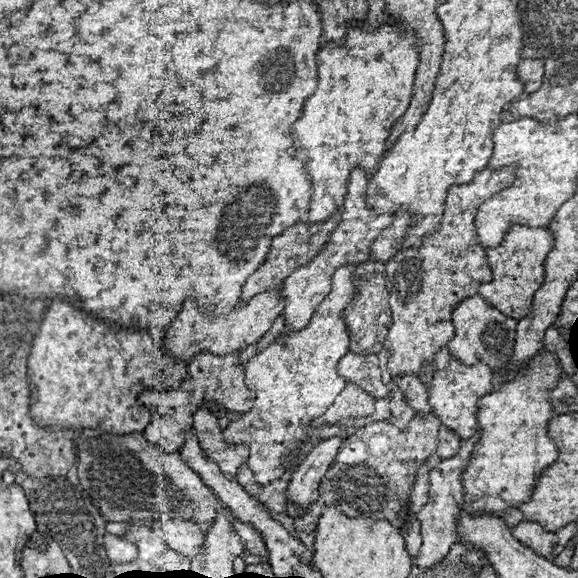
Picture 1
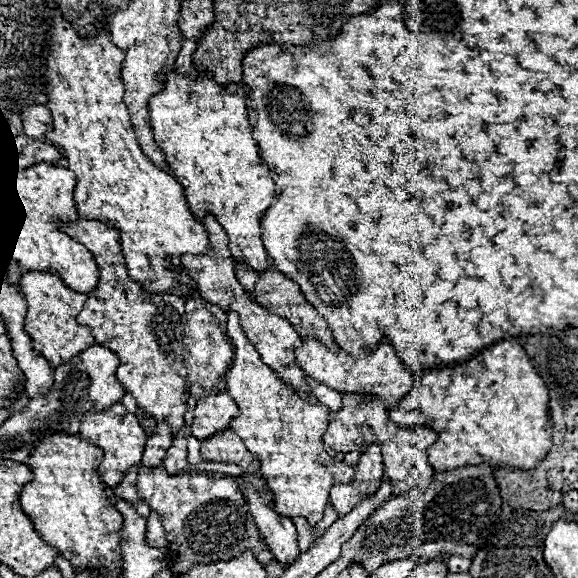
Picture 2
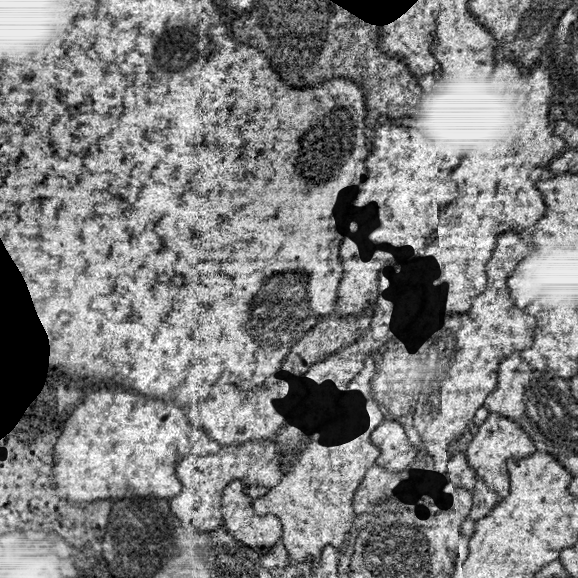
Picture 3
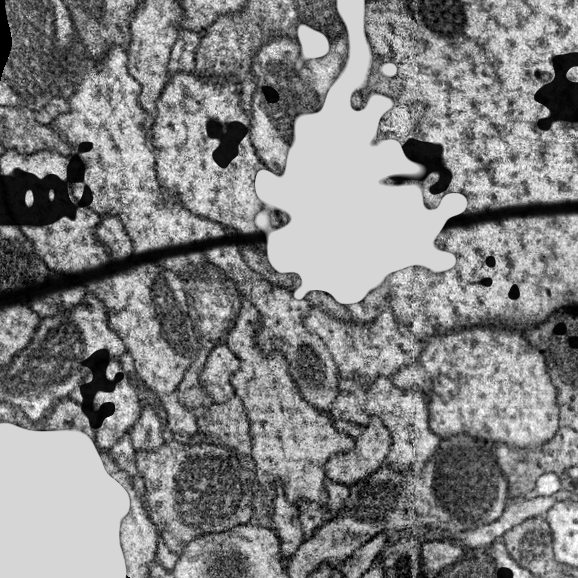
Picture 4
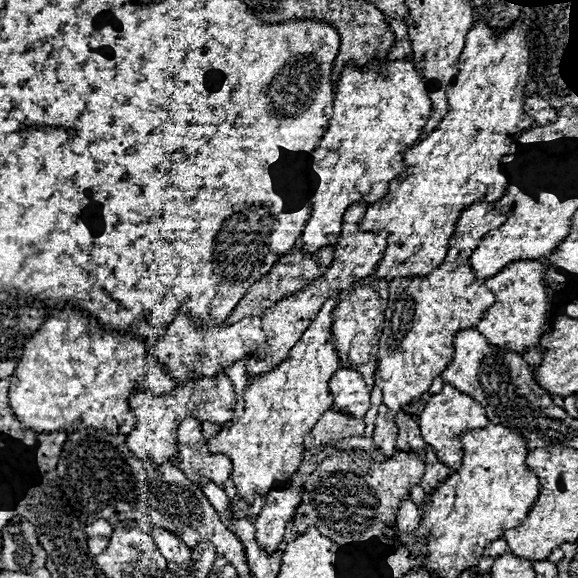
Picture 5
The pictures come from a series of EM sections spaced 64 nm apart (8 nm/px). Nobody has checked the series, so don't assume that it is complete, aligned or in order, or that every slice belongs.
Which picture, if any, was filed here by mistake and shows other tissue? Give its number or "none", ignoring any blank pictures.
none

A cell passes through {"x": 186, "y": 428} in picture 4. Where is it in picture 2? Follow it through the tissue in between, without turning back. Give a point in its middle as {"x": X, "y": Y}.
{"x": 175, "y": 459}

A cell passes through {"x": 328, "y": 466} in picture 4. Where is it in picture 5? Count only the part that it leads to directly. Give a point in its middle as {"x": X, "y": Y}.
{"x": 194, "y": 459}

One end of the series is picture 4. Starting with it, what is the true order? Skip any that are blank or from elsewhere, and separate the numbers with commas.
4, 3, 5, 2, 1

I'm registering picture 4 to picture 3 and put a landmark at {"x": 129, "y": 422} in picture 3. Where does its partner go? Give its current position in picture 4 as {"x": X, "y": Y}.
{"x": 478, "y": 351}

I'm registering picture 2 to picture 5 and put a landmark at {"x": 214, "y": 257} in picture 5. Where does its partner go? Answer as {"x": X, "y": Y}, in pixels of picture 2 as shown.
{"x": 358, "y": 293}

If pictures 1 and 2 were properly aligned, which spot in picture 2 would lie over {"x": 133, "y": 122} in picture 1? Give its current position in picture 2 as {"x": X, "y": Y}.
{"x": 432, "y": 152}

